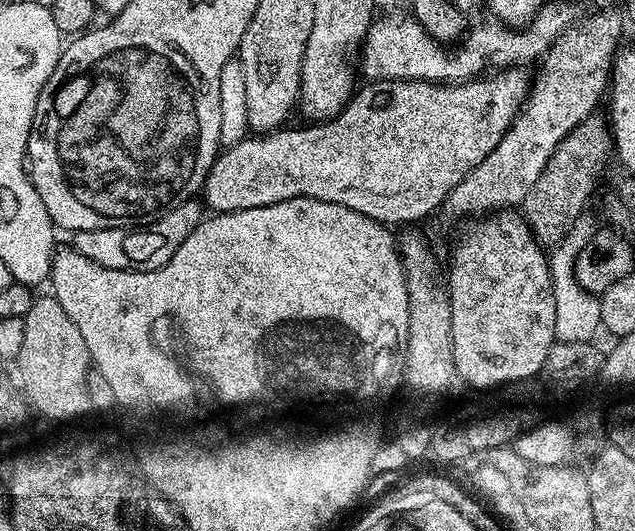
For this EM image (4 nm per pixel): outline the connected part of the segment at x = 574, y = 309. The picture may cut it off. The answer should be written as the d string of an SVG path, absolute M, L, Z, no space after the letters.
M585 212L581 216L577 216L577 220L573 220L573 224L569 230L565 232L565 236L559 242L554 243L553 249L549 254L549 261L551 263L551 279L553 280L553 300L557 304L555 336L556 339L561 342L590 342L596 337L594 335L595 333L600 333L603 325L599 298L583 288L575 275L577 256L581 256L581 248L585 248L585 244L589 244L589 240L593 240L596 229L597 223L595 223L595 218L591 215L591 212Z

